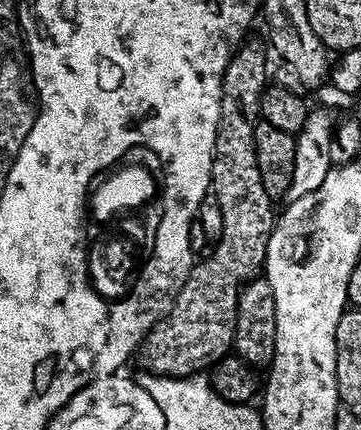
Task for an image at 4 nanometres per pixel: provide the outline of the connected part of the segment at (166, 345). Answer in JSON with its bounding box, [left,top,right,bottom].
[139,41,274,379]

